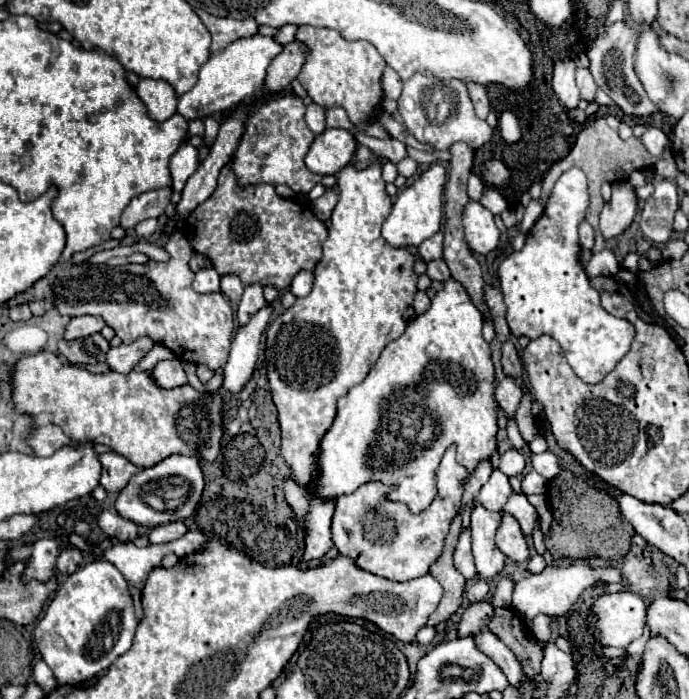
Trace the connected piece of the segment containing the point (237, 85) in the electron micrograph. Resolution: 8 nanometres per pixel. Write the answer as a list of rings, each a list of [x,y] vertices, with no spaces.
[[[260,34],[250,36],[250,38],[240,38],[228,44],[222,52],[212,54],[208,62],[202,64],[198,84],[190,92],[178,98],[178,114],[182,114],[186,120],[196,120],[196,118],[212,116],[212,114],[234,108],[236,104],[252,96],[262,86],[270,62],[280,52],[282,52],[282,46],[274,42],[274,38],[260,36]]]

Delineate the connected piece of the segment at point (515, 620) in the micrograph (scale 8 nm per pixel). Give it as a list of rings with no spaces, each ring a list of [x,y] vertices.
[[[496,608],[488,630],[496,634],[514,652],[528,678],[534,680],[540,674],[544,648],[538,644],[538,640],[528,636],[524,620],[512,608]]]

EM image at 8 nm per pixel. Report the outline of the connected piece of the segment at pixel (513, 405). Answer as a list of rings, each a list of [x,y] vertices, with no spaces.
[[[504,378],[498,384],[498,388],[496,388],[496,400],[498,400],[498,406],[504,410],[504,414],[506,414],[508,420],[512,420],[516,416],[520,398],[522,398],[522,390],[514,384],[514,380]]]

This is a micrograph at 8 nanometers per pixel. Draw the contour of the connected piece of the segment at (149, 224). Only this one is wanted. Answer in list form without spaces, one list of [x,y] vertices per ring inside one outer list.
[[[148,218],[138,223],[135,227],[137,236],[147,238],[158,229],[158,220],[156,218]]]

